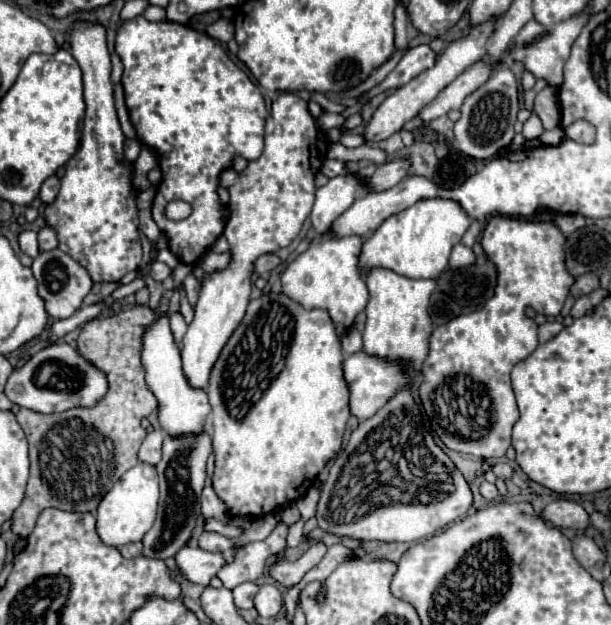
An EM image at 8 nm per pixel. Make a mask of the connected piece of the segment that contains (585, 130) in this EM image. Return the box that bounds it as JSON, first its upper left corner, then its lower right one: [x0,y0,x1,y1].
[565,120,595,144]

